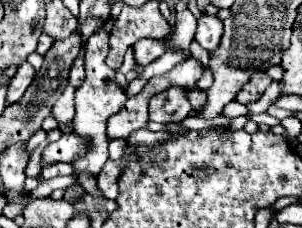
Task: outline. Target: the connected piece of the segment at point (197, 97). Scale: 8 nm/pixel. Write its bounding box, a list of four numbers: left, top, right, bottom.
[188,86,204,112]

